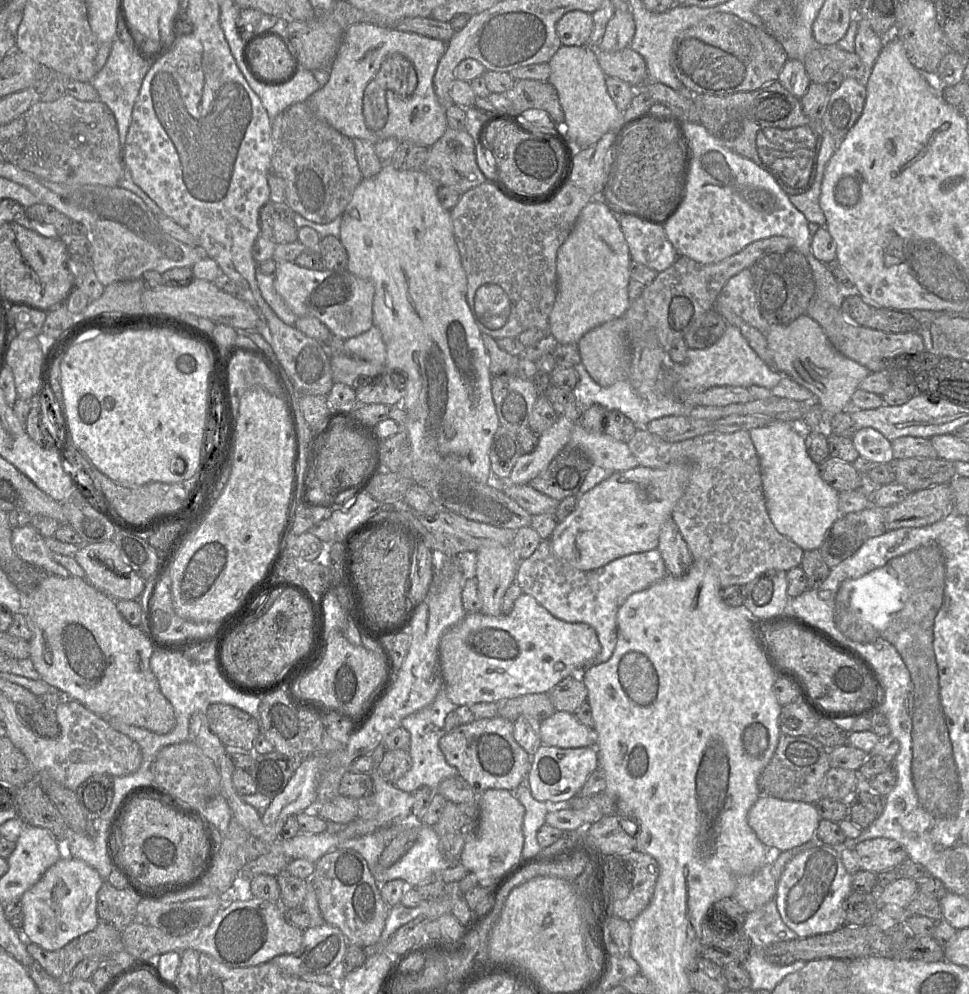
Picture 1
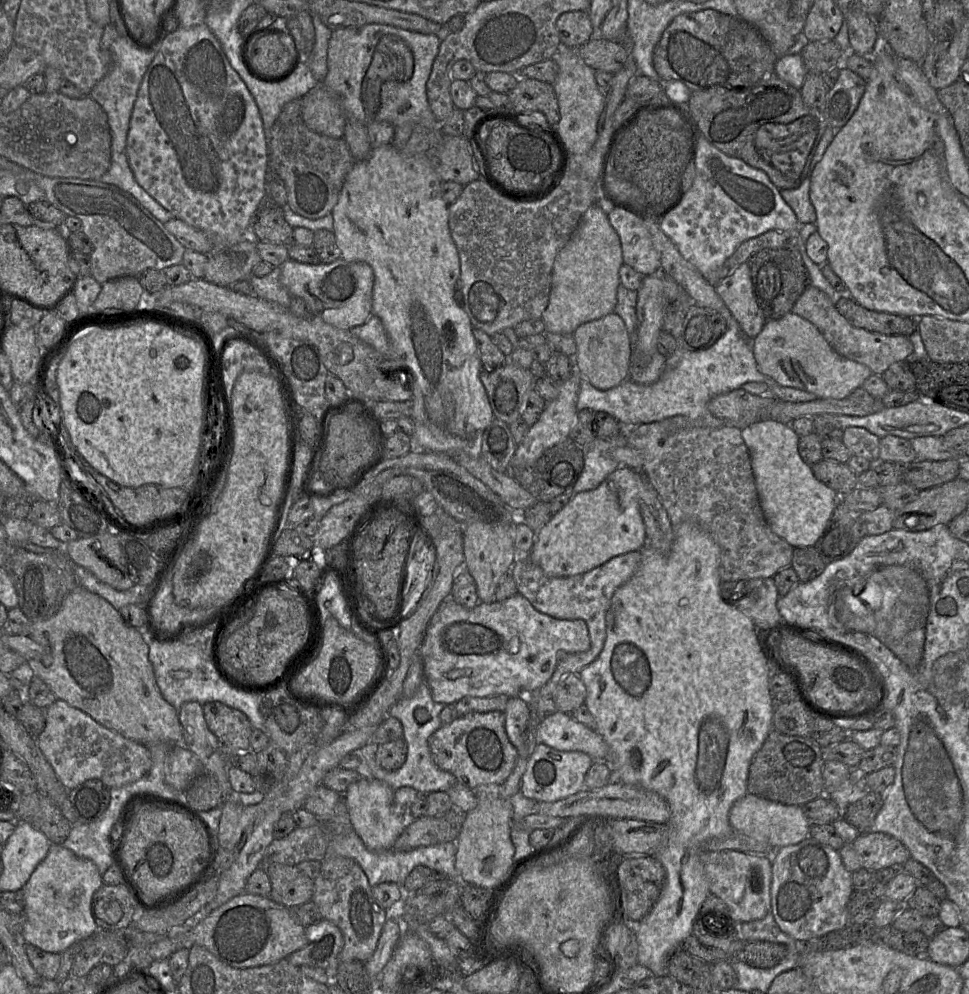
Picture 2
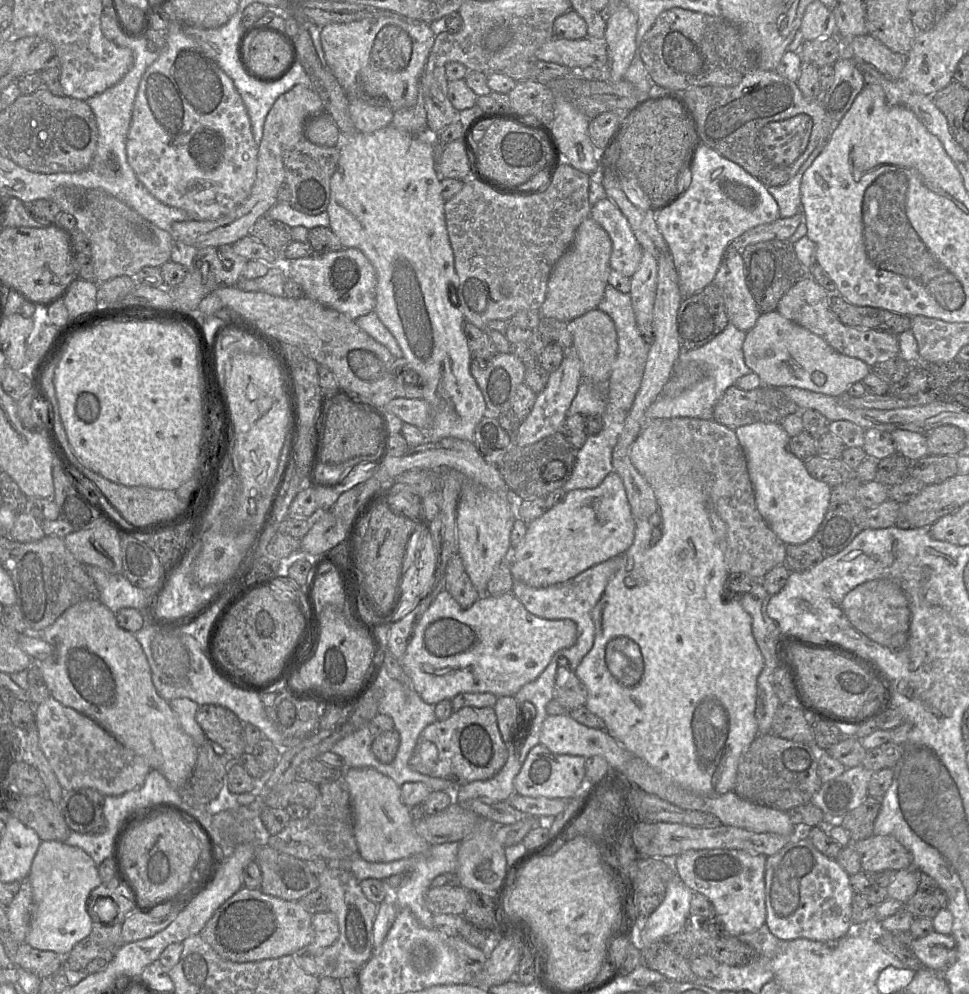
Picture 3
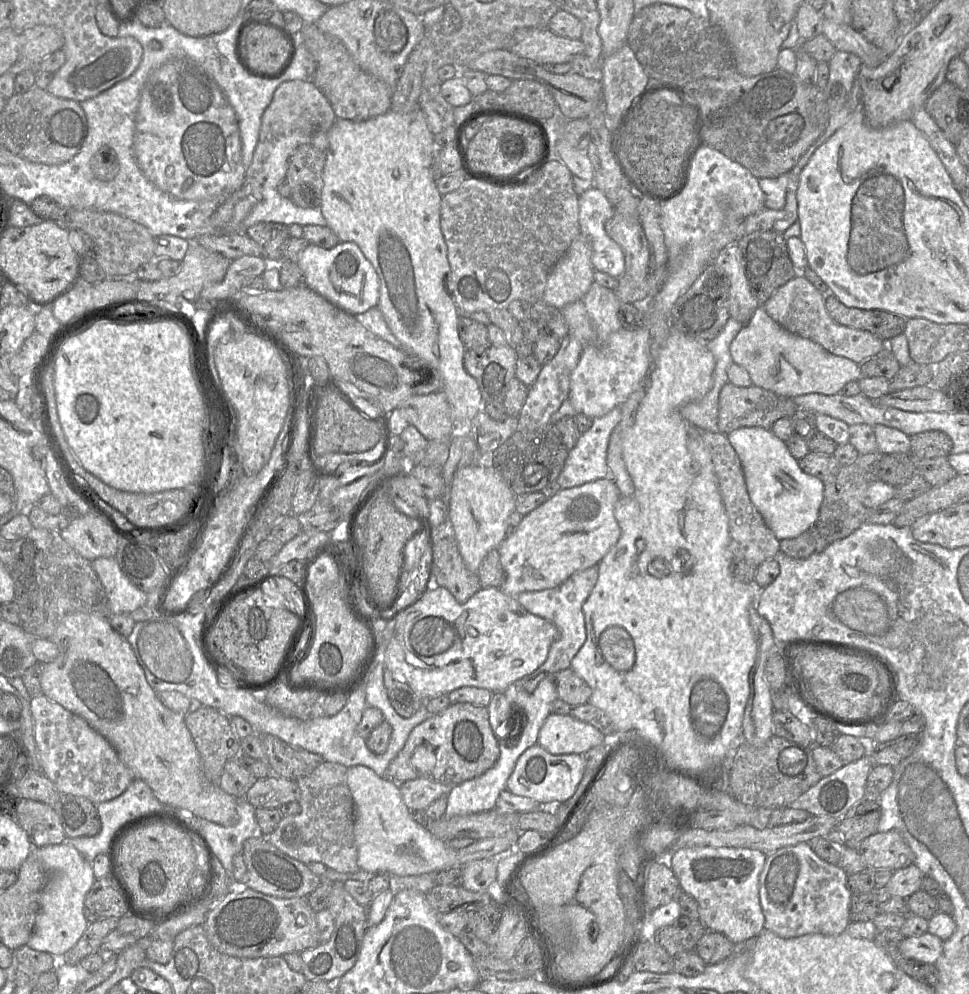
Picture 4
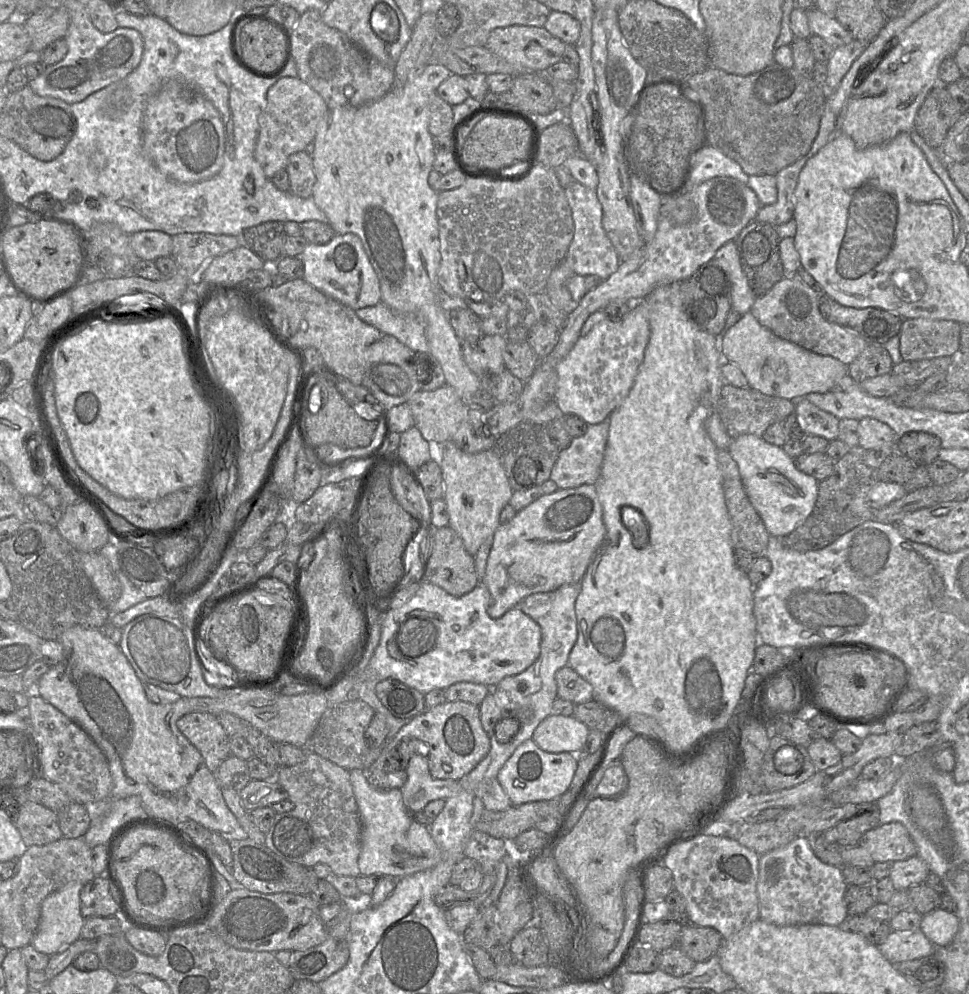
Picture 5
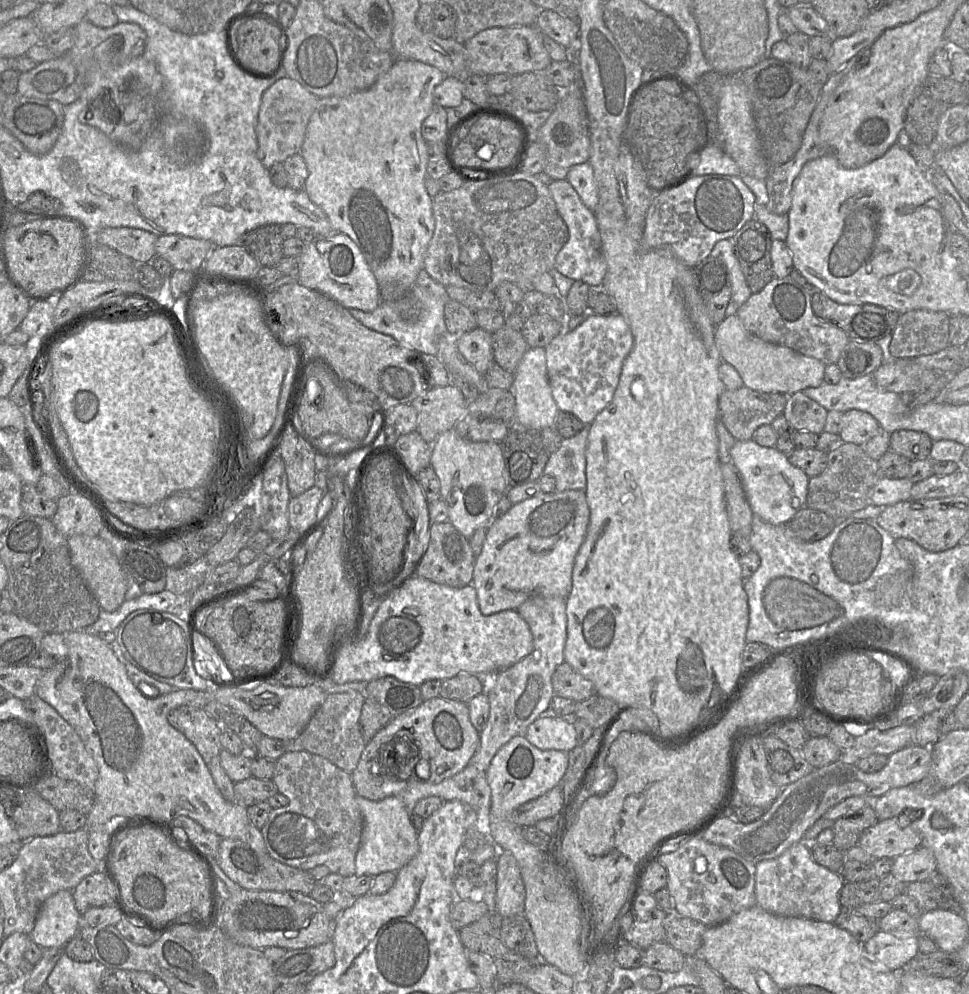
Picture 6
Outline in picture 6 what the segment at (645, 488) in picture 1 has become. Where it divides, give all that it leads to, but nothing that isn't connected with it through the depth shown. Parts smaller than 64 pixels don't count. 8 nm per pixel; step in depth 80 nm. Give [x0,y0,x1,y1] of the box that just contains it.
[471,490,590,616]

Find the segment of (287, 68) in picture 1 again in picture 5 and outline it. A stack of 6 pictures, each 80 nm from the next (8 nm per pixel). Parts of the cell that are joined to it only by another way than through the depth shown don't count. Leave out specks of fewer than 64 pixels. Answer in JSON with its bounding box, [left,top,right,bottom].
[236,21,288,72]

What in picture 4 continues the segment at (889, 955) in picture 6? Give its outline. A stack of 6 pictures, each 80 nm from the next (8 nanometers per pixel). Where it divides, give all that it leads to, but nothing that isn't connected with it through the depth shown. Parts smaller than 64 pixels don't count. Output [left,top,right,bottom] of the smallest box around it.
[899,932,944,964]

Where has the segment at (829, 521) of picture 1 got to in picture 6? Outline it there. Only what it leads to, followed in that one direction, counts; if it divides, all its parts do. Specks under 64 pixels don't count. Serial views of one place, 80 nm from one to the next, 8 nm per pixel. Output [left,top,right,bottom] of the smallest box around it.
[730,439,810,525]

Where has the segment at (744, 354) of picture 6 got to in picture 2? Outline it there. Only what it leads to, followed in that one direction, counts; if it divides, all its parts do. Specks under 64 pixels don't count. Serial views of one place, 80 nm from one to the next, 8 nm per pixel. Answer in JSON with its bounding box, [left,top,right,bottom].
[752,313,873,399]

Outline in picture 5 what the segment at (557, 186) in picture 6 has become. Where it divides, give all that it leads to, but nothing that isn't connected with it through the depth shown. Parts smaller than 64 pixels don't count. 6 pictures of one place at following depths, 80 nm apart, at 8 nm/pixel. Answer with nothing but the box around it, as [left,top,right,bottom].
[563,181,620,280]

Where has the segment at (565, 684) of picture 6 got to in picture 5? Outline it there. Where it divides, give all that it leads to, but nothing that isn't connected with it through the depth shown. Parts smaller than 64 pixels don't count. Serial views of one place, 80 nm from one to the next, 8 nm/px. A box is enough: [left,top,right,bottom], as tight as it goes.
[555,665,593,704]

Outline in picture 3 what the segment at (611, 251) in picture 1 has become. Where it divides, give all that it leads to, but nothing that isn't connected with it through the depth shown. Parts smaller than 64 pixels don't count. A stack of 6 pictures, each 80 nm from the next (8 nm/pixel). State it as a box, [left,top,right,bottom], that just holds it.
[540,216,612,323]

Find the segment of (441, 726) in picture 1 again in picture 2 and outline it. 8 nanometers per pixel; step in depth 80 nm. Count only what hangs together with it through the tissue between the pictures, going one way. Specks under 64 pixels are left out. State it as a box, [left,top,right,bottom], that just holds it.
[351,682,457,794]

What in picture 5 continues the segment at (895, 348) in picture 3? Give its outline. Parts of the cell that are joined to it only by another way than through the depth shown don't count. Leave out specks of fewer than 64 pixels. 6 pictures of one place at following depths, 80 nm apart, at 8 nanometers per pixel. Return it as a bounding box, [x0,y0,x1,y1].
[750,275,868,364]

